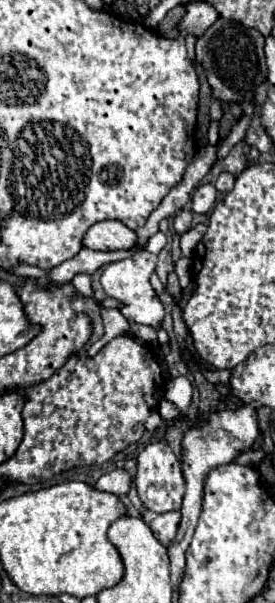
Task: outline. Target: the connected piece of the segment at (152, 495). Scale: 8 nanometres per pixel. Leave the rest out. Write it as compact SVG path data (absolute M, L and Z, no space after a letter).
M165 441L151 443L139 453L135 487L137 487L139 499L145 503L145 507L155 511L155 513L179 511L181 509L181 501L183 501L183 495L185 495L185 479L183 479L183 473L181 473L179 457L171 451L171 447Z

